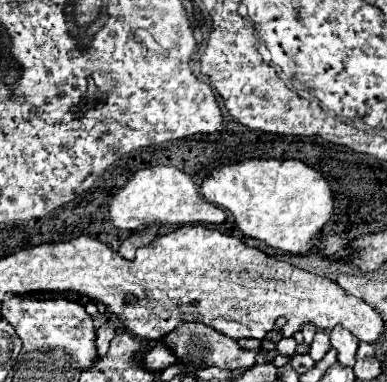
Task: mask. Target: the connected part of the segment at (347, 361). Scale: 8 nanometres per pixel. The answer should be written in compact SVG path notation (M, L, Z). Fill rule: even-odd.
M334 326L334 330L330 332L330 340L332 340L332 346L338 350L340 364L354 366L358 338L354 338L354 334L350 334L348 330L342 330L342 326Z

